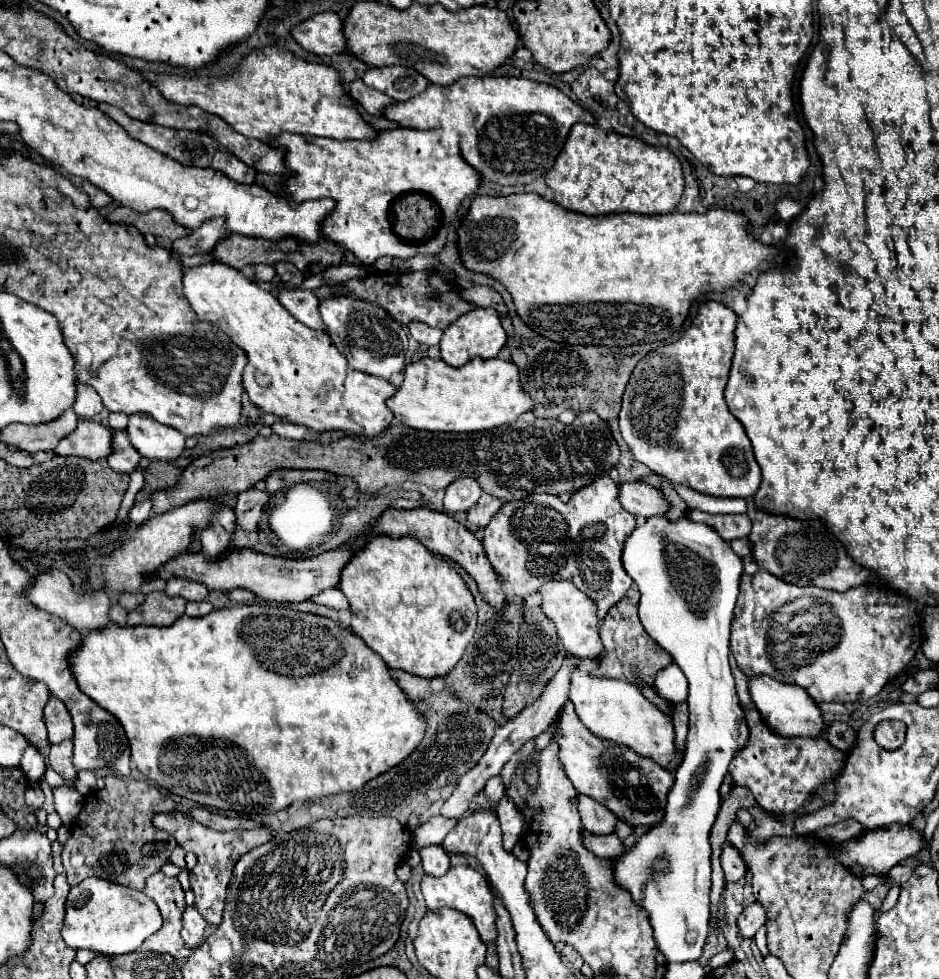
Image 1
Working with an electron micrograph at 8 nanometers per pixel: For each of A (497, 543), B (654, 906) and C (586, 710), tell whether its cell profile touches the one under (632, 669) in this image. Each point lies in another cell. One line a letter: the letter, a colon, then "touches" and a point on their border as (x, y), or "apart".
A: touches (615, 604)
B: touches (645, 628)
C: touches (613, 678)

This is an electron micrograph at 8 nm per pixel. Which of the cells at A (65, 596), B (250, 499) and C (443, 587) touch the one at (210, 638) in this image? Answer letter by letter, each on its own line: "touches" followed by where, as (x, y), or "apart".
A: touches (97, 630)
B: apart
C: touches (370, 647)

